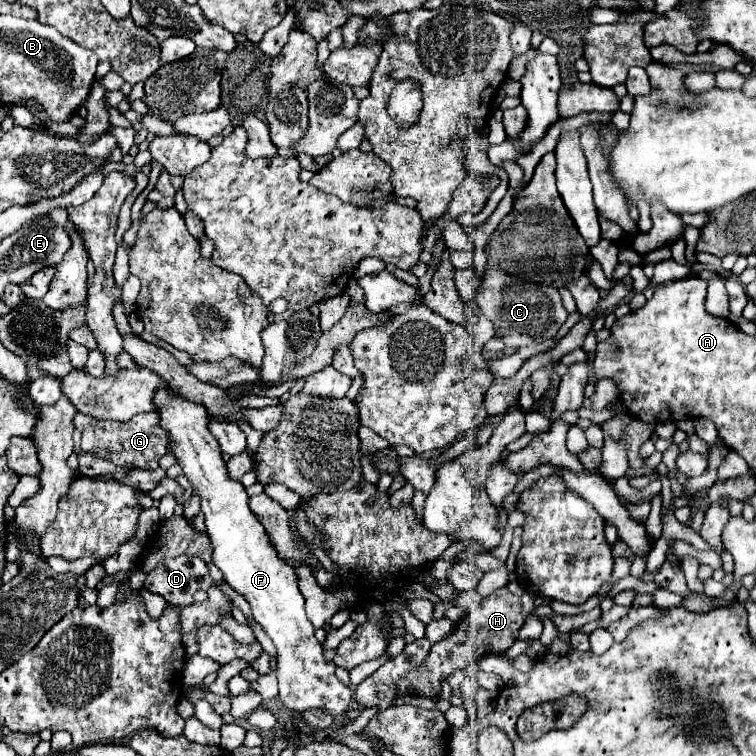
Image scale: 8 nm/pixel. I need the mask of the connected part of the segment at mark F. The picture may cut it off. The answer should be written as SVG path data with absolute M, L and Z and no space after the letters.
M165 387L153 395L153 405L161 419L161 427L169 433L173 457L181 465L183 475L197 489L201 513L205 515L205 533L213 545L213 563L223 571L225 581L251 605L253 619L273 639L277 647L277 679L279 697L287 709L307 711L321 707L331 711L335 727L341 725L351 705L353 691L335 677L335 665L323 657L323 647L315 639L315 629L305 615L305 599L297 587L297 575L271 545L265 527L249 509L245 487L231 479L221 459L217 439L209 431L209 415L203 405L187 401L177 391Z

